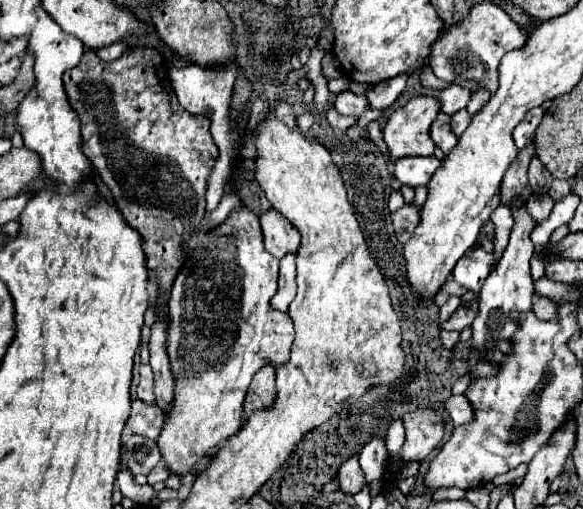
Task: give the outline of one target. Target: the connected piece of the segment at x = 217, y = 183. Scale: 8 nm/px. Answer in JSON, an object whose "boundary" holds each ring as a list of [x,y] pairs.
{"boundary":[[[229,63],[223,69],[201,69],[197,65],[191,67],[183,67],[183,69],[169,69],[169,77],[173,83],[173,89],[179,97],[179,103],[183,105],[183,109],[191,111],[191,113],[205,113],[211,119],[211,135],[219,147],[219,159],[213,167],[211,179],[209,179],[209,187],[207,187],[207,213],[213,211],[219,205],[219,199],[223,197],[223,187],[229,175],[229,167],[231,167],[231,159],[237,155],[237,135],[231,131],[231,123],[229,123],[229,99],[233,93],[233,83],[235,83],[235,75],[237,75],[237,65]]]}

